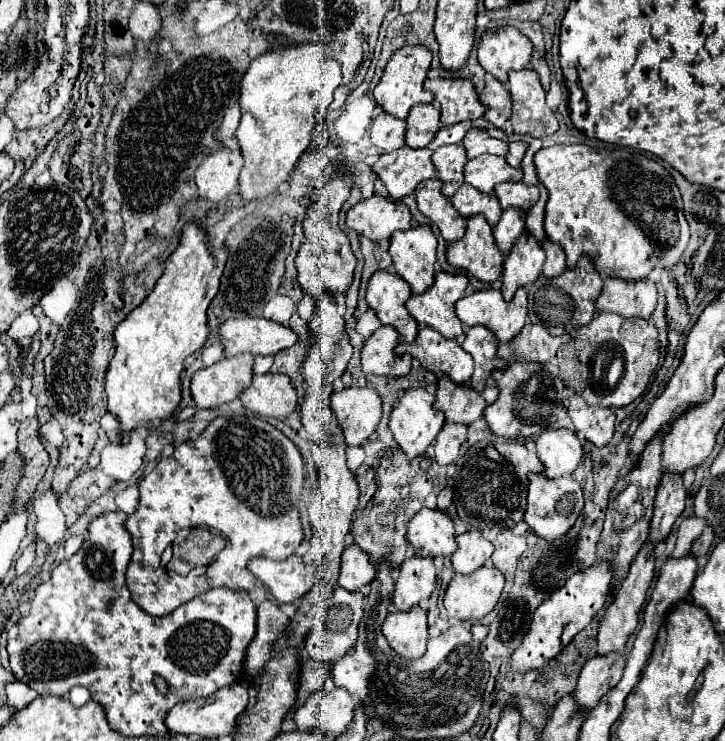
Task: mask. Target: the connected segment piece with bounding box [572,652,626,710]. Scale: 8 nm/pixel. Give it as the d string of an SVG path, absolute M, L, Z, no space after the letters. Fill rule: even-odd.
M624 652L590 658L582 666L578 686L572 692L572 696L584 710L592 710L600 702L600 698L620 682L624 666L626 666Z

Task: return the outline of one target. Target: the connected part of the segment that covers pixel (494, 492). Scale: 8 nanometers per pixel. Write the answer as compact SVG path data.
M482 440L474 444L456 462L454 480L454 506L458 516L476 530L504 530L508 524L516 524L524 516L528 496L528 474L542 472L536 452L530 452L520 442L492 442Z

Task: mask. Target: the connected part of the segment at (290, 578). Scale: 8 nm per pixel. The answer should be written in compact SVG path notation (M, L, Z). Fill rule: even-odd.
M292 554L288 560L276 562L268 558L254 558L248 562L250 572L264 582L272 598L280 604L290 604L296 598L312 590L318 572L314 566L304 566L298 554Z

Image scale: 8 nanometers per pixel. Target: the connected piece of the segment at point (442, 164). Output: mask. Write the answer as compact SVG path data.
M462 144L440 146L432 154L432 162L438 170L438 178L442 184L442 194L452 196L464 184L464 164L468 162Z

